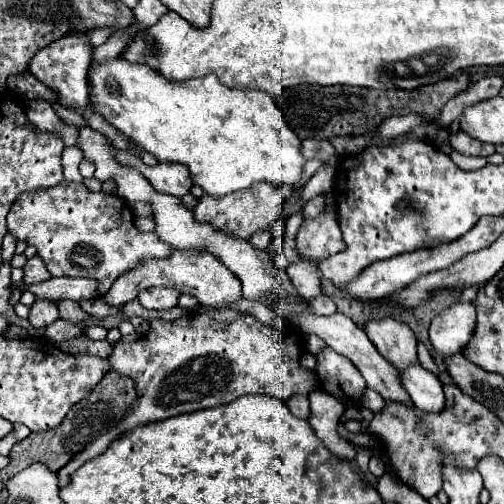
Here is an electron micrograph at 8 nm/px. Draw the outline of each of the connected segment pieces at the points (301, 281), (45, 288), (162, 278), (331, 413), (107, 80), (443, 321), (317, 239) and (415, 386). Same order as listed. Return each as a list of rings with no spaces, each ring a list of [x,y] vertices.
[[[297,260],[297,262],[289,264],[287,278],[291,278],[291,284],[303,298],[313,298],[313,296],[321,294],[319,270],[307,260]]]
[[[49,278],[47,282],[39,282],[35,286],[27,286],[23,280],[21,282],[11,282],[9,284],[11,290],[19,290],[19,292],[31,292],[35,294],[35,298],[43,298],[43,300],[91,300],[97,298],[95,288],[97,282],[89,280],[89,278]]]
[[[175,248],[165,258],[145,258],[139,266],[123,272],[103,298],[113,306],[125,306],[141,290],[153,286],[173,286],[183,294],[197,296],[203,306],[223,306],[243,298],[239,278],[235,278],[235,274],[231,274],[231,270],[227,270],[217,258],[211,258],[211,254],[191,254],[191,250]]]
[[[315,390],[313,394],[309,394],[309,400],[311,400],[309,424],[315,436],[338,458],[354,459],[356,451],[337,431],[339,418],[343,416],[343,404],[337,398],[327,396],[325,390]]]
[[[113,58],[103,64],[93,62],[87,78],[89,104],[95,114],[101,114],[139,148],[151,152],[159,162],[185,164],[191,172],[193,184],[199,184],[205,194],[225,196],[235,190],[245,190],[261,180],[269,180],[275,186],[289,184],[293,188],[301,178],[305,162],[301,156],[301,140],[289,130],[281,110],[265,92],[227,88],[215,76],[175,82],[163,78],[157,70],[143,62],[133,64],[125,58]]]
[[[453,302],[435,316],[429,326],[429,340],[438,354],[453,356],[463,352],[475,330],[477,312],[469,302]]]
[[[321,212],[317,218],[305,218],[297,236],[297,252],[309,260],[325,260],[345,250],[345,242],[333,212]]]
[[[421,364],[409,366],[401,374],[401,382],[405,390],[409,392],[413,404],[423,412],[441,412],[445,408],[445,396],[443,386],[437,376],[433,376],[429,370],[425,370]]]

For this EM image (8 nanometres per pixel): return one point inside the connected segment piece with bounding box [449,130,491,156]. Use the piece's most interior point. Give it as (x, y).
(462, 142)

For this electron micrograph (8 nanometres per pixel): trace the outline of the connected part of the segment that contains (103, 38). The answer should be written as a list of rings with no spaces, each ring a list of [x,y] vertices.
[[[101,28],[101,30],[91,30],[91,32],[87,32],[87,40],[89,40],[89,44],[91,44],[93,48],[97,48],[97,46],[105,44],[109,36],[111,36],[111,30],[107,30],[107,28]]]

